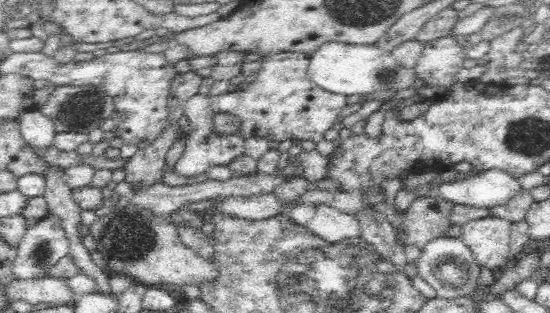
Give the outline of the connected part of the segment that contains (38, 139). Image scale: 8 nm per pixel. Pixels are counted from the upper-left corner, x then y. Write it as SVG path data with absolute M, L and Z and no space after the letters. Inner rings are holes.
M38 108L22 116L20 130L24 142L32 149L52 147L57 132L52 120Z

